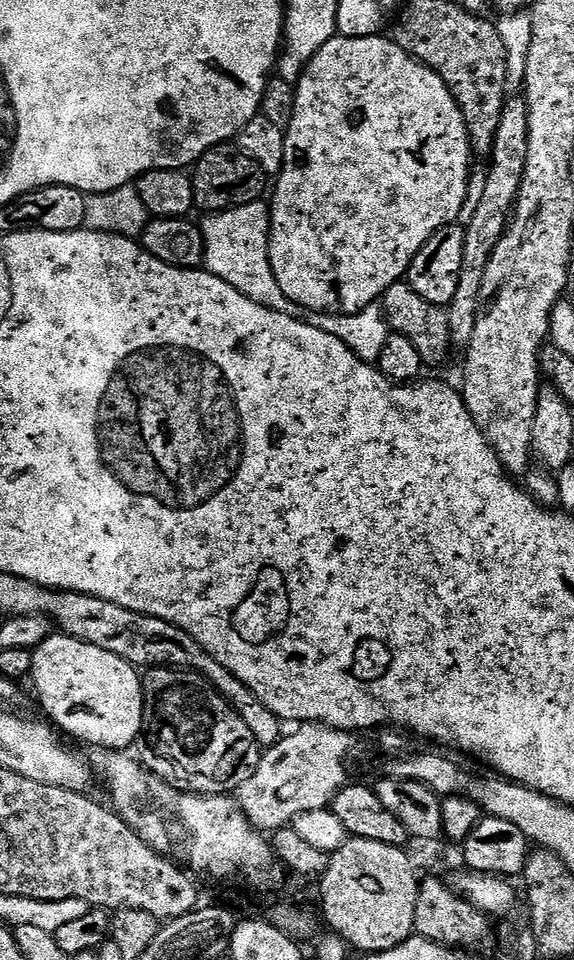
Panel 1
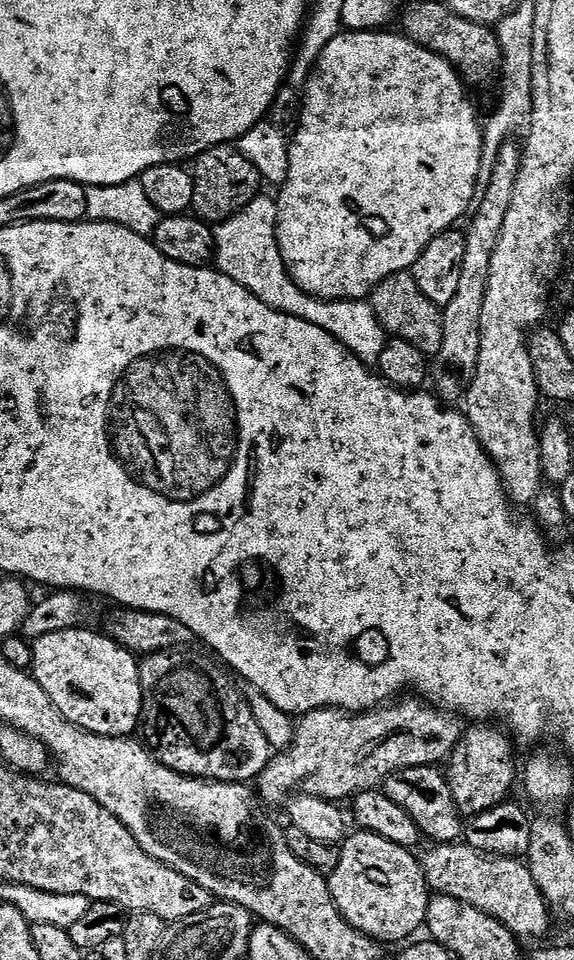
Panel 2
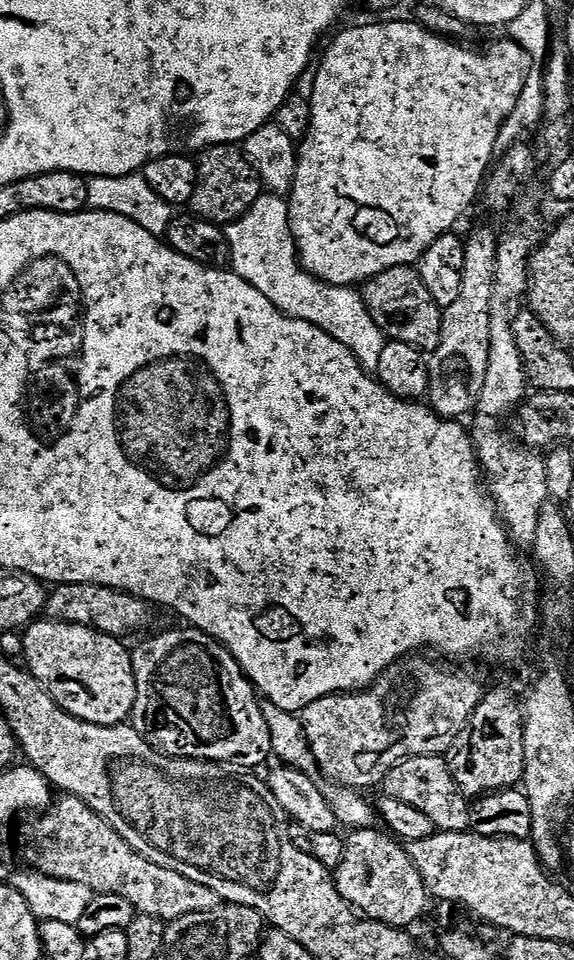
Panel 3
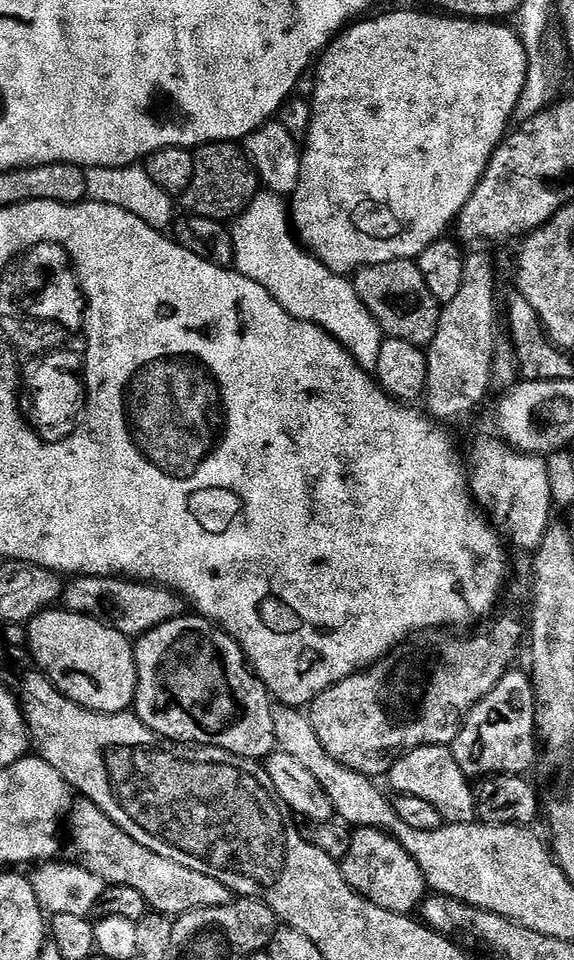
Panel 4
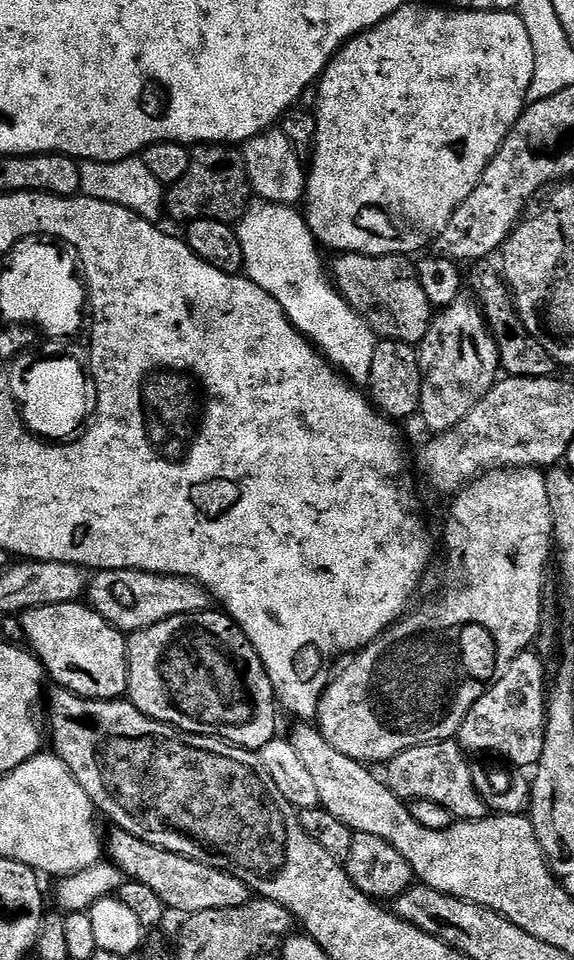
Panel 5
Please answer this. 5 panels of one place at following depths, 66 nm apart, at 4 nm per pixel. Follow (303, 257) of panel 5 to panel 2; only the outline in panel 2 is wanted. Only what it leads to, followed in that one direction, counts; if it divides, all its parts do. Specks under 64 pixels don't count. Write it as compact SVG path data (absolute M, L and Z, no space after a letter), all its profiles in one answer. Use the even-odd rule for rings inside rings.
M261 194L254 197L241 212L235 212L230 219L223 220L221 224L215 225L214 233L216 236L214 264L219 272L226 274L234 282L238 282L238 286L250 290L250 294L254 294L263 304L270 306L275 312L284 312L288 316L302 318L302 322L310 322L314 326L326 330L326 334L334 337L346 352L352 353L364 364L379 365L382 350L386 343L386 333L367 299L320 300L317 296L306 294L289 279L288 272L284 269L278 238L276 237L276 201L271 195L268 197L267 194Z

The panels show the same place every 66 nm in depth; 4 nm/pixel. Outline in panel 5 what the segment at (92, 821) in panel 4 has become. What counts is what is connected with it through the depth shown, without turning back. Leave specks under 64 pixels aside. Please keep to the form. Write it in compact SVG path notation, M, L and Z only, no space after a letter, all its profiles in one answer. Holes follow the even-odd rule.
M112 830L106 836L106 856L111 863L124 872L128 880L142 882L142 886L150 886L158 898L162 898L165 909L183 914L201 912L202 910L218 910L242 906L253 899L254 893L248 887L247 879L241 878L231 870L225 870L212 862L191 860L188 856L179 856L170 850L162 850L158 846L150 846L134 834L126 834Z

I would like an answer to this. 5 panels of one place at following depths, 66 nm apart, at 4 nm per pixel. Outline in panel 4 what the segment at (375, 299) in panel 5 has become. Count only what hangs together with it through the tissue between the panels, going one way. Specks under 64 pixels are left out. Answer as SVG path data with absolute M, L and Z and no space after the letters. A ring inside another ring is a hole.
M395 260L361 268L355 273L354 285L358 298L375 318L387 339L410 342L417 346L432 343L442 308L426 290L422 270L416 260Z

